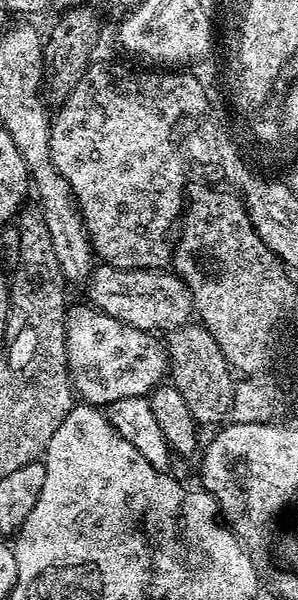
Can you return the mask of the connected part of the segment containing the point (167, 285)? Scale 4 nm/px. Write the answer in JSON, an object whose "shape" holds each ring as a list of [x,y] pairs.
{"shape":[[[101,262],[93,266],[86,280],[87,302],[102,313],[120,322],[129,323],[144,331],[169,331],[183,327],[193,318],[192,294],[180,276],[168,269],[143,271],[142,269],[118,269]]]}

